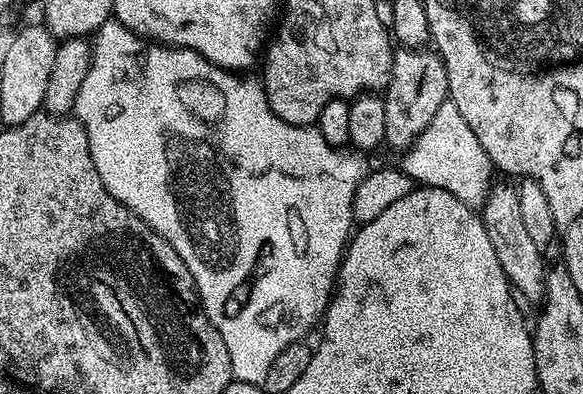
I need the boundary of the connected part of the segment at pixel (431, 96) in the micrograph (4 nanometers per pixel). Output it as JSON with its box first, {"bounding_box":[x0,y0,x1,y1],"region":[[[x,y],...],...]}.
{"bounding_box":[382,47,448,151],"region":[[[428,47],[397,48],[392,55],[392,74],[388,87],[383,90],[382,96],[386,107],[384,145],[407,151],[418,139],[418,135],[430,127],[430,119],[438,115],[438,107],[442,107],[442,103],[448,100],[448,76],[439,53]]]}

